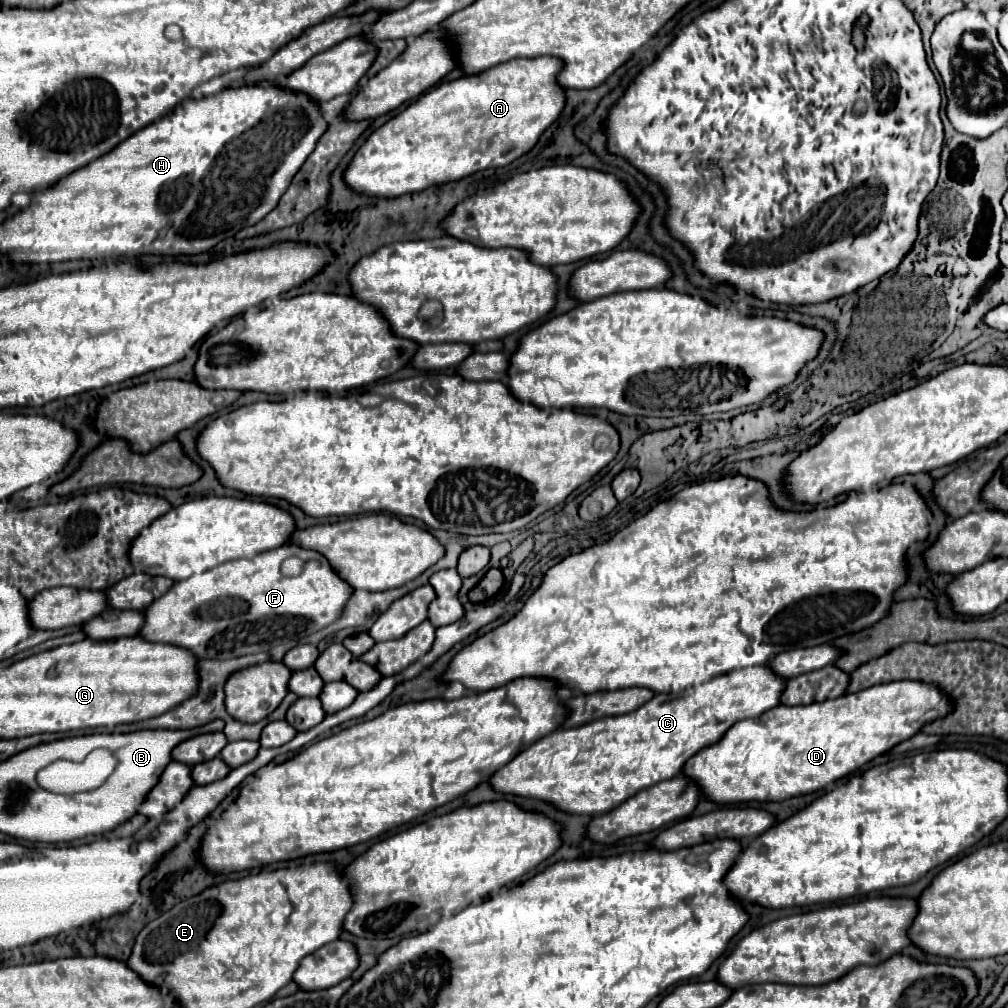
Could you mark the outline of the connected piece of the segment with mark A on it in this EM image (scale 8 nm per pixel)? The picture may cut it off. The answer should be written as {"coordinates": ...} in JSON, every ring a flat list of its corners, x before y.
{"coordinates":[[550,56,528,60,514,58,480,74,438,84,368,136,344,170,344,184,356,194,398,198,402,194,422,192,428,186,460,180,486,168,508,166,526,154,538,142,540,134,560,116,564,108,564,92,556,84,556,72,560,66,562,62]]}

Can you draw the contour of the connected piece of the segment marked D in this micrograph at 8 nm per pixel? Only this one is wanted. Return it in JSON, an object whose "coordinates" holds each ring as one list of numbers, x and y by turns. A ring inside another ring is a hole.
{"coordinates":[[912,680,878,684,820,704,774,706,760,718,736,722,736,726,732,726,732,730,728,730,724,738,716,742,716,746,708,746,708,750,700,750,696,758,690,758,688,766,684,766,684,774,696,778,700,782,702,796,716,804,782,802,794,796,822,790,828,784,852,774,868,760,888,752,898,742,920,732,924,724,946,716,950,710,952,702,940,688]]}

